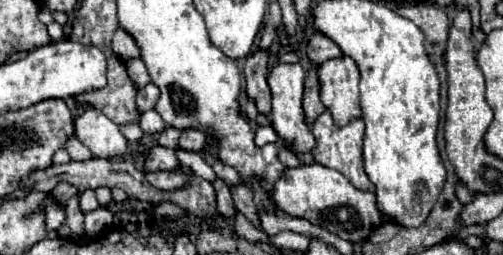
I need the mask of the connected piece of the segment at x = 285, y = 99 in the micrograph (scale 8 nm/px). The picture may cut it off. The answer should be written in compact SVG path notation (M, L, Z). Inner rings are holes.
M277 64L267 76L271 94L273 94L273 112L271 112L271 126L273 130L287 140L287 144L297 152L311 152L315 148L315 138L311 138L311 130L303 118L303 93L305 71L301 64Z

